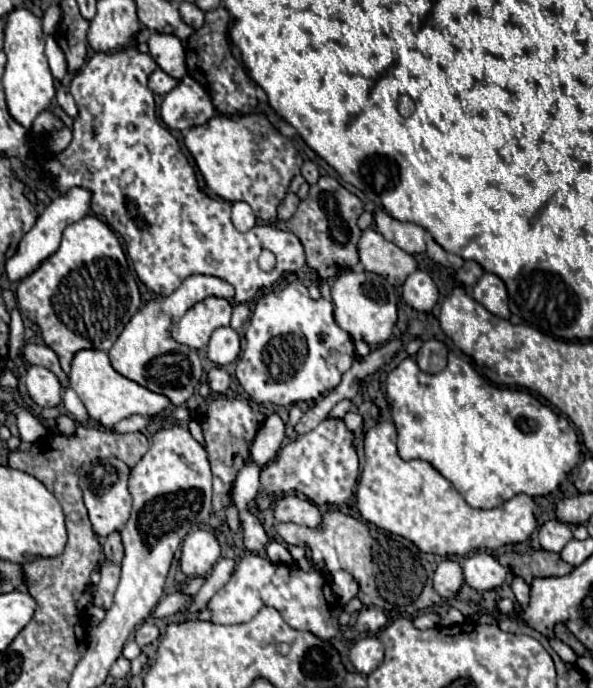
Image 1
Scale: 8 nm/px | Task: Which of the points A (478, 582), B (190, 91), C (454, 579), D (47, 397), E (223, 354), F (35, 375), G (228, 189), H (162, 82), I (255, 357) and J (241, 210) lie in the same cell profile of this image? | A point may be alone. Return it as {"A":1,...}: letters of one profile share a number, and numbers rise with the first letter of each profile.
{"A":1,"B":2,"C":3,"D":4,"E":5,"F":4,"G":6,"H":7,"I":8,"J":9}

